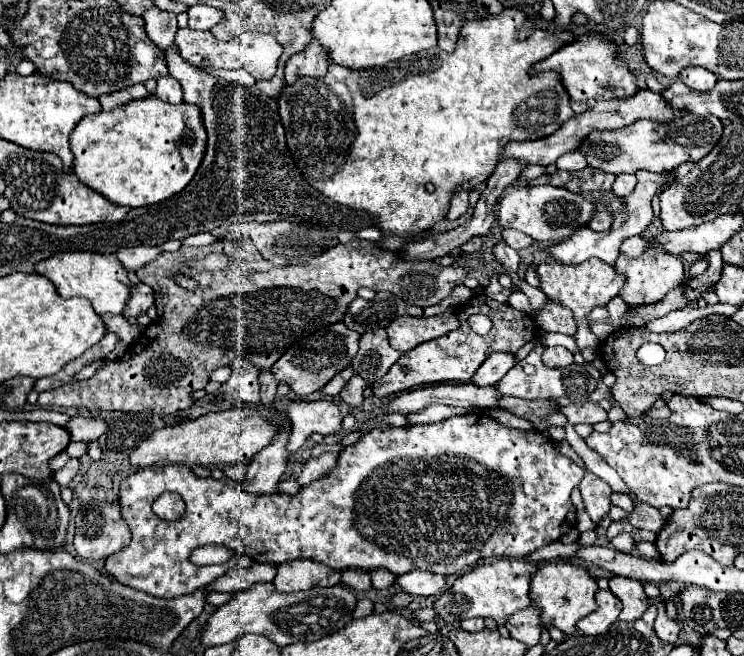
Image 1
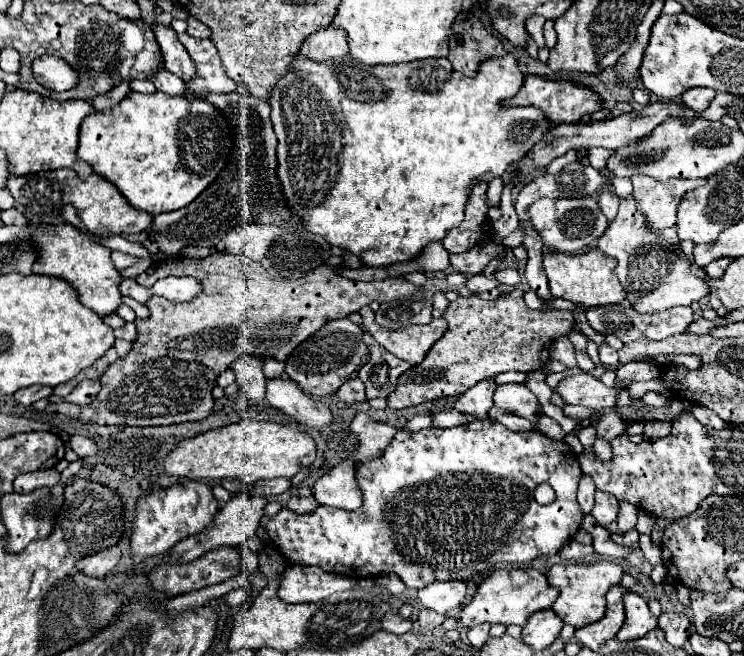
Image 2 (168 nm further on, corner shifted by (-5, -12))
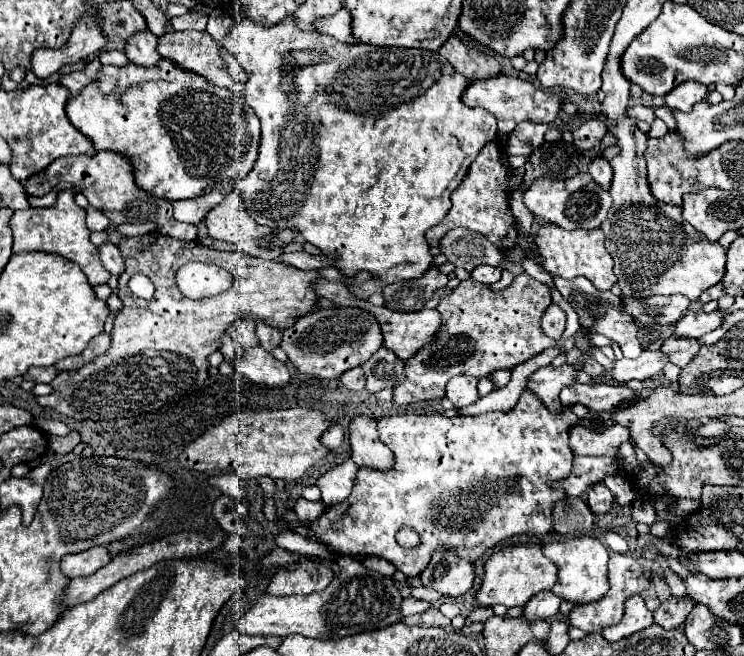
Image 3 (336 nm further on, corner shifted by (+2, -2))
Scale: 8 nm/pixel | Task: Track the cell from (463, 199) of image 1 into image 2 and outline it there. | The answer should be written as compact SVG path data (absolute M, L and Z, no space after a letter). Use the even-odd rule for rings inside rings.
M478 180L472 188L470 200L464 208L464 220L460 226L452 228L448 236L442 240L444 248L454 254L454 252L466 252L474 248L480 240L488 238L486 224L488 224L488 198L486 198L488 182Z

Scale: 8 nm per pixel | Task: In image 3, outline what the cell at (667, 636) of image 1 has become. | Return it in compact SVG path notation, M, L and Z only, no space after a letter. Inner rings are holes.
M671 596L669 600L661 602L661 606L653 612L655 624L659 624L665 630L675 630L675 628L683 626L683 622L693 606L695 606L695 602L691 598L681 600L681 598Z

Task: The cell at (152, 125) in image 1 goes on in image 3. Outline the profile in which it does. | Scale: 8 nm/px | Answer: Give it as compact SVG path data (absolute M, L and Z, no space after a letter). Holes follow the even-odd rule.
M161 60L153 70L141 70L131 62L123 68L107 66L107 76L117 80L113 94L103 94L97 84L87 86L79 96L71 96L67 102L67 118L71 124L93 142L95 150L109 150L131 160L135 184L145 192L163 200L197 198L217 178L229 176L241 180L249 174L257 160L257 148L261 140L259 118L245 98L233 94L227 88L213 86L205 78L185 74L185 70L173 66L169 60Z

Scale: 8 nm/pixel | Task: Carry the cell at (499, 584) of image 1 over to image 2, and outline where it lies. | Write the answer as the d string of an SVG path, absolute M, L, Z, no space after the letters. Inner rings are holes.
M512 568L512 570L496 570L492 572L474 592L474 598L470 604L466 604L460 610L460 622L468 628L490 622L490 624L516 624L526 626L528 618L544 608L550 608L556 600L558 592L552 588L546 580L546 576L540 570L534 568Z

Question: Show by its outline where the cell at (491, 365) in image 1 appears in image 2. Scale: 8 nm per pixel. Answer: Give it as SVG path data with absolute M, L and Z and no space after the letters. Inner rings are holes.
M482 380L480 384L468 388L468 392L464 392L458 402L454 404L454 408L462 414L470 414L478 420L486 420L488 418L488 410L492 408L492 396L494 396L496 384L494 380Z

